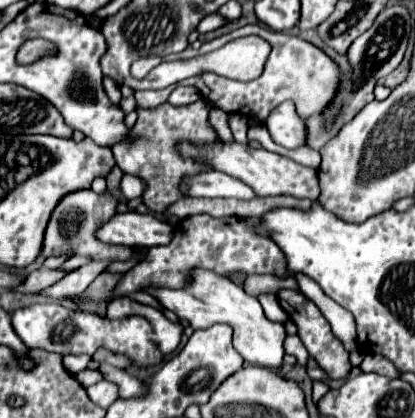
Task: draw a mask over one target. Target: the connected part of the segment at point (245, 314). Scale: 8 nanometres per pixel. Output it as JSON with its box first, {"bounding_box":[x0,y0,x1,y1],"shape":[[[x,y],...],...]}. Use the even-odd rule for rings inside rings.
{"bounding_box":[146,269,284,367],"shape":[[[196,269],[188,273],[188,285],[182,289],[168,287],[146,287],[146,293],[158,299],[158,303],[176,313],[178,319],[186,319],[192,329],[202,329],[202,319],[218,319],[234,329],[234,349],[244,357],[244,361],[262,367],[280,367],[284,357],[284,325],[266,319],[262,305],[256,297],[244,293],[242,285],[232,283],[228,277],[218,275],[208,269]]]}

